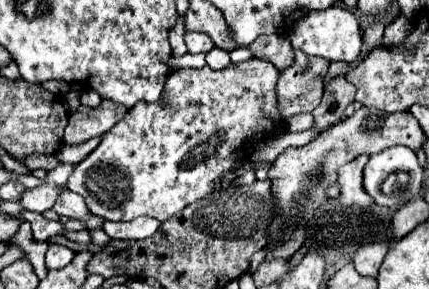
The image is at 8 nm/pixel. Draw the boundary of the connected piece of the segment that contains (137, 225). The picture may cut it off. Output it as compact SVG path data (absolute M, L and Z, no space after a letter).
M137 217L129 223L125 223L125 221L119 221L119 223L105 221L103 229L113 239L135 239L135 241L139 241L139 239L151 237L159 229L159 225L161 223L153 217Z

